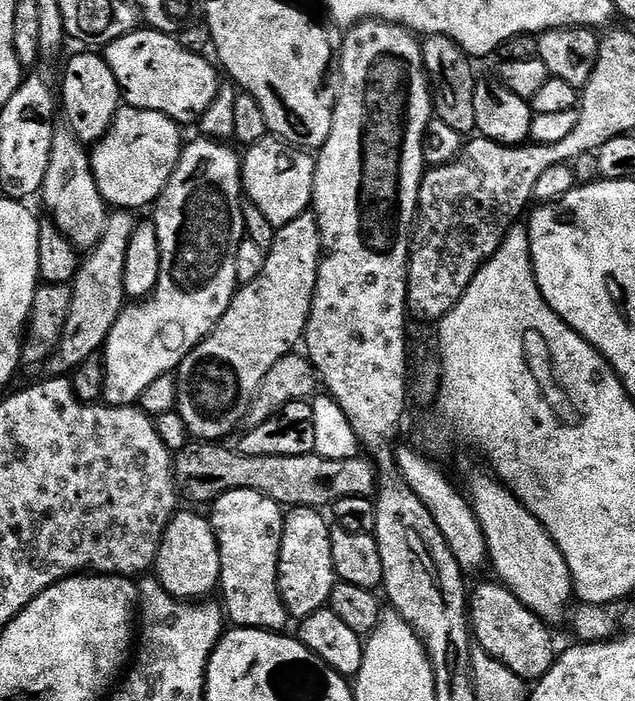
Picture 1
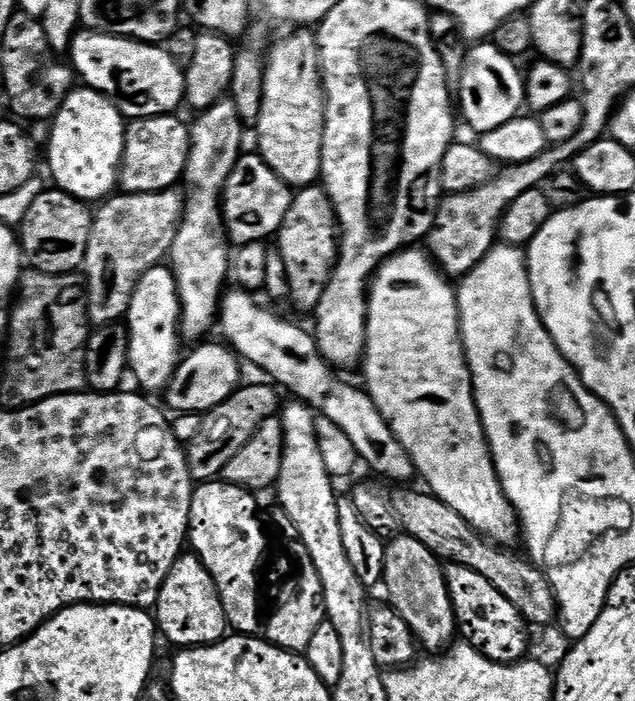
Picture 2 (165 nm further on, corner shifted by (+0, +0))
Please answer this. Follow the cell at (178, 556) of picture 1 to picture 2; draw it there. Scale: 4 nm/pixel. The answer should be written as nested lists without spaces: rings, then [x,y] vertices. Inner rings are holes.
[[[181,554],[170,566],[166,582],[162,582],[158,602],[154,609],[154,619],[159,631],[180,648],[200,648],[203,644],[216,644],[229,635],[230,629],[222,598],[210,570],[195,554]]]

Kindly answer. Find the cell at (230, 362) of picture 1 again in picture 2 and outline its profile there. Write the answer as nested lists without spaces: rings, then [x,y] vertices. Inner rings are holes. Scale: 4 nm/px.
[[[319,183],[308,185],[295,193],[290,210],[278,233],[280,260],[284,263],[284,276],[288,279],[288,292],[292,300],[308,314],[315,313],[318,302],[326,290],[340,258],[340,223],[336,221],[334,202]]]

